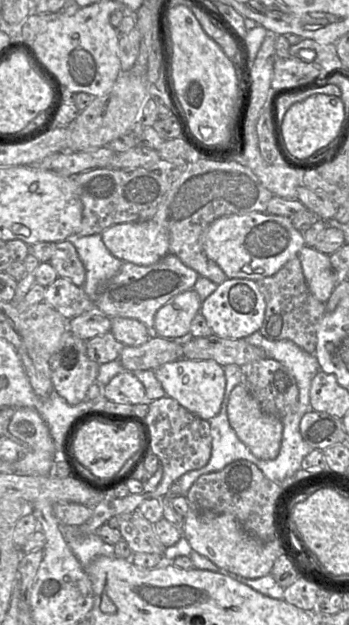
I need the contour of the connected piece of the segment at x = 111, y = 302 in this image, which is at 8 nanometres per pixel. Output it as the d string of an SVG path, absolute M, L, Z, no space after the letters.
M168 253L152 265L142 266L123 262L120 270L99 286L96 309L109 318L123 317L141 321L150 337L157 336L154 331L154 316L159 308L176 295L192 289L199 274L186 266L176 255Z

